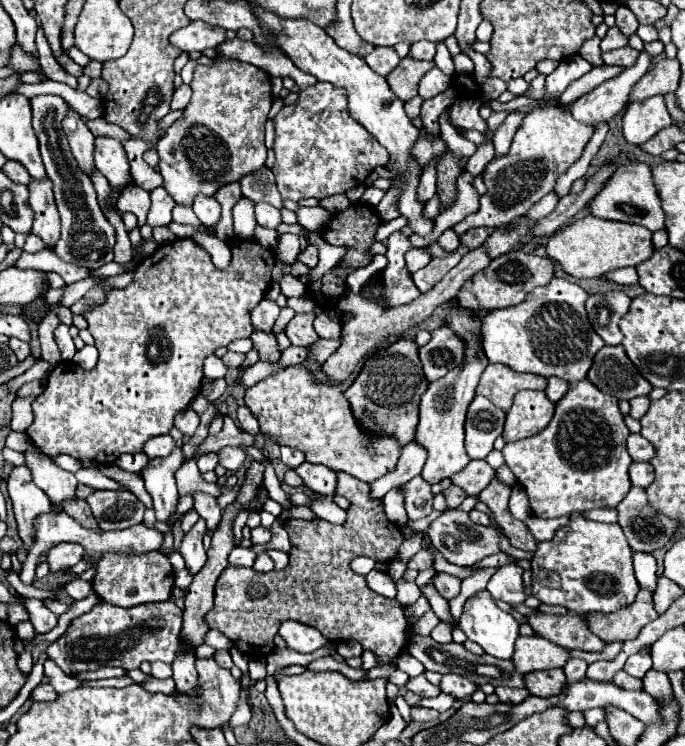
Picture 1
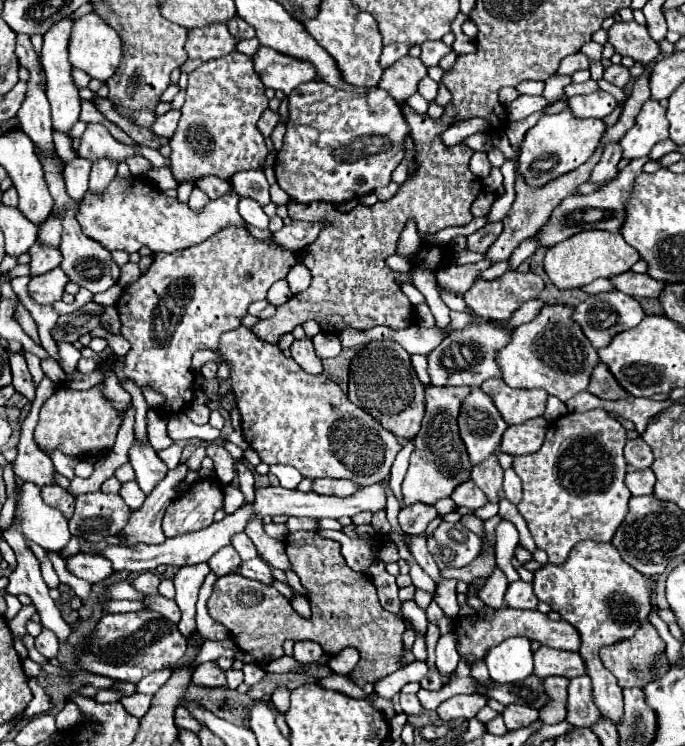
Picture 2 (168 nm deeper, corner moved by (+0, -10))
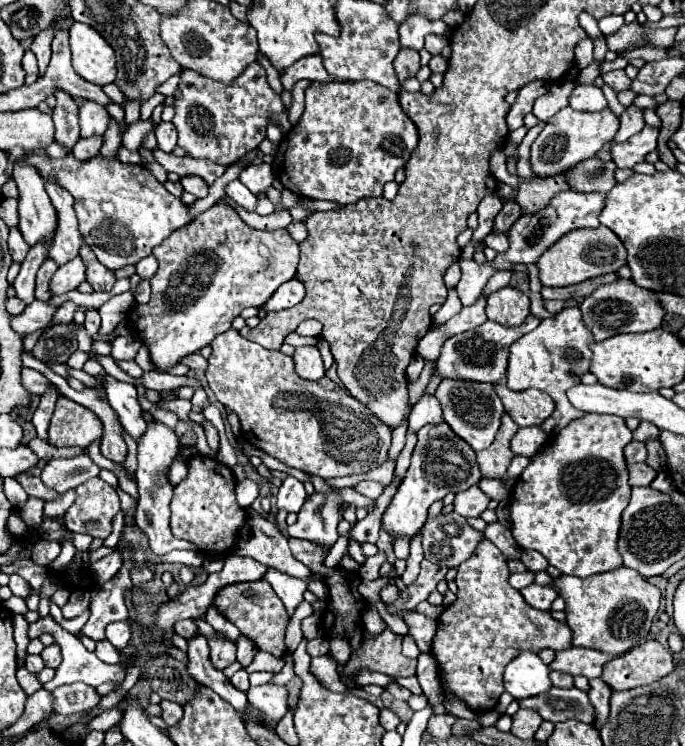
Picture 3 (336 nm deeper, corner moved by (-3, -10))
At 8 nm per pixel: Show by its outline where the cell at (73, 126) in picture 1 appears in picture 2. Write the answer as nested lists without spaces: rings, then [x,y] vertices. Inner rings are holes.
[[[63,18],[61,22],[57,22],[57,26],[53,26],[53,30],[49,30],[49,34],[43,36],[43,58],[41,64],[45,68],[47,74],[47,98],[51,104],[51,118],[53,118],[53,126],[55,130],[61,132],[69,132],[69,128],[79,120],[79,110],[81,110],[81,98],[77,94],[77,88],[73,86],[71,80],[71,64],[67,60],[67,42],[69,42],[69,34],[71,34],[71,26],[73,20]]]

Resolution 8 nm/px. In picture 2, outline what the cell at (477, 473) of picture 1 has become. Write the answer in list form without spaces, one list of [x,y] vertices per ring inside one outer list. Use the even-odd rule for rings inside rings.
[[[473,480],[463,482],[461,486],[457,486],[457,490],[451,494],[451,500],[455,502],[457,508],[469,508],[469,510],[477,510],[477,508],[481,508],[483,504],[489,502],[485,498],[483,490],[473,484]]]

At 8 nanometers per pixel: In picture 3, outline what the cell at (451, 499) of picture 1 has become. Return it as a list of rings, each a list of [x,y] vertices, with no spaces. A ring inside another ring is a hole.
[[[488,540],[480,542],[472,558],[458,566],[458,600],[438,618],[438,630],[432,642],[432,656],[450,692],[460,696],[474,712],[492,710],[504,692],[504,666],[520,650],[564,650],[572,646],[572,630],[558,622],[550,612],[528,606],[518,590],[508,584],[508,566],[504,554]]]

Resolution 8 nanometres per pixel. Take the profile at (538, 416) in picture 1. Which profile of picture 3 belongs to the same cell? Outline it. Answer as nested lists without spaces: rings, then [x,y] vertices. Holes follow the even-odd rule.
[[[528,426],[528,428],[520,428],[514,434],[510,448],[514,454],[534,456],[544,446],[546,440],[548,440],[548,434],[544,434],[542,426]]]

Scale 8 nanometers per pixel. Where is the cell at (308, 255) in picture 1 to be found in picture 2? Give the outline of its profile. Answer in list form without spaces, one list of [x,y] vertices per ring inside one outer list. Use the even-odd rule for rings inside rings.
[[[299,262],[299,264],[287,274],[287,282],[289,282],[291,294],[299,294],[299,292],[303,292],[303,290],[309,288],[311,274],[309,274],[309,270]]]

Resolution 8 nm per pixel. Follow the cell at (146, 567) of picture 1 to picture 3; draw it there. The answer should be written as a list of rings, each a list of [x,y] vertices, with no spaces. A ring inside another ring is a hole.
[[[178,620],[176,626],[174,626],[174,630],[180,636],[184,636],[184,638],[192,638],[192,636],[198,634],[198,628],[196,628],[196,624],[192,620]]]

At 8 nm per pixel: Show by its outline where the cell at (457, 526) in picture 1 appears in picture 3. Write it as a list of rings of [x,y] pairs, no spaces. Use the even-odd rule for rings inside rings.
[[[456,512],[440,514],[436,520],[424,524],[424,558],[440,562],[446,568],[458,568],[472,556],[482,538],[484,534],[470,528],[466,518]]]

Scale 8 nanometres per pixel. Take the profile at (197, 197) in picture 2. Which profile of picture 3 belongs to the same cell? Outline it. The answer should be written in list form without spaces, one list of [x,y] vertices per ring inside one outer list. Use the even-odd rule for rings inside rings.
[[[186,176],[186,178],[180,180],[180,184],[184,186],[186,192],[194,194],[198,200],[208,196],[208,184],[204,184],[204,180],[200,180],[198,176]]]

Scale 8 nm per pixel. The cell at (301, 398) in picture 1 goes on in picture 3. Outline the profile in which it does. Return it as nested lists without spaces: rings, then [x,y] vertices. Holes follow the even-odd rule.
[[[234,328],[218,334],[210,346],[212,354],[208,358],[206,370],[208,384],[216,394],[218,402],[230,406],[238,414],[242,424],[242,436],[254,448],[264,450],[266,454],[290,468],[298,468],[320,478],[366,474],[386,462],[392,444],[392,430],[384,422],[380,422],[362,402],[358,402],[330,378],[324,376],[318,382],[308,382],[306,378],[300,378],[294,370],[294,362],[290,356],[282,354],[280,350],[266,350],[256,342],[242,338],[240,332]]]

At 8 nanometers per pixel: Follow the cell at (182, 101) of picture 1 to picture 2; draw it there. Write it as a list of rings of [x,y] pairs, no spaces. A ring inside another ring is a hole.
[[[169,110],[167,114],[163,114],[161,118],[155,120],[155,124],[151,126],[151,130],[153,130],[157,136],[161,136],[161,138],[171,138],[171,136],[175,134],[179,116],[181,116],[179,110]]]

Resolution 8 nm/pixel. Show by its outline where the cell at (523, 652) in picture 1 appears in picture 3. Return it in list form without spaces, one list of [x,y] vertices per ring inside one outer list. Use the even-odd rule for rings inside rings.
[[[566,648],[556,652],[556,658],[548,664],[550,670],[558,670],[558,672],[566,672],[570,676],[586,676],[588,680],[598,678],[602,674],[602,666],[604,662],[612,660],[614,656],[598,652],[598,650],[590,650],[590,648]]]

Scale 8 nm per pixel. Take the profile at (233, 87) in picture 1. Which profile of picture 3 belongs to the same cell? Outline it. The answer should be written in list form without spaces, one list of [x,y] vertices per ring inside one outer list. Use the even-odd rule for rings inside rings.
[[[250,62],[248,70],[244,70],[244,74],[240,74],[240,78],[236,78],[236,82],[232,82],[232,86],[224,86],[222,82],[216,82],[212,78],[204,78],[202,74],[196,74],[194,70],[184,70],[178,90],[174,92],[174,98],[176,98],[174,100],[176,116],[172,122],[178,128],[178,146],[184,148],[188,152],[188,156],[192,156],[192,158],[212,160],[222,166],[236,164],[244,154],[248,154],[252,148],[256,148],[266,138],[266,124],[268,124],[270,116],[284,110],[280,96],[270,90],[270,86],[266,82],[266,72],[258,62]]]

